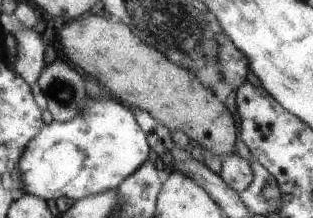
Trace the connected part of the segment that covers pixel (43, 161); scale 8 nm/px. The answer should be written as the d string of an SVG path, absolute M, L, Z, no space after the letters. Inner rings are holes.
M89 97L81 114L67 122L45 124L28 144L20 160L24 189L47 201L63 196L79 200L119 188L147 160L148 133L139 125L131 110L115 98Z

